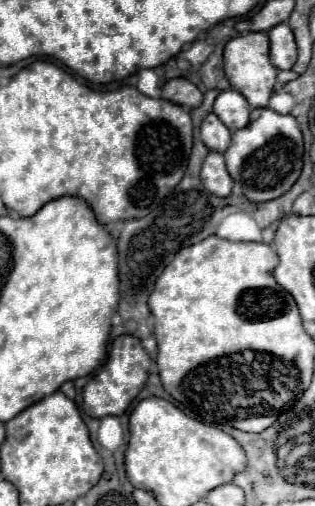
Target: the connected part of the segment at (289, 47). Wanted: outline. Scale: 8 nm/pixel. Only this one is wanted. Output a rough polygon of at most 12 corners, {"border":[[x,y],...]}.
{"border":[[285,22],[271,28],[269,54],[273,66],[291,70],[297,46]]}

